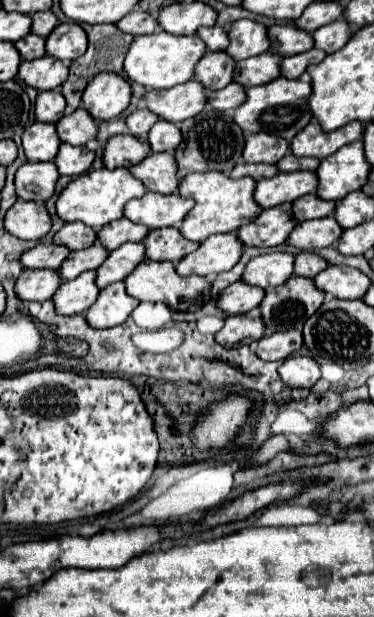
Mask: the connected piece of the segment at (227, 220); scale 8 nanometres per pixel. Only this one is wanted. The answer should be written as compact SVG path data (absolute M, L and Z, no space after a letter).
M214 170L190 174L188 178L184 178L180 182L180 188L178 188L180 196L196 200L192 212L188 212L188 216L184 218L184 224L180 228L182 236L192 242L204 242L212 234L234 232L240 226L256 220L256 216L262 212L262 208L254 200L254 188L256 188L256 180L250 176L232 180L230 176L226 176L222 172L214 172Z

